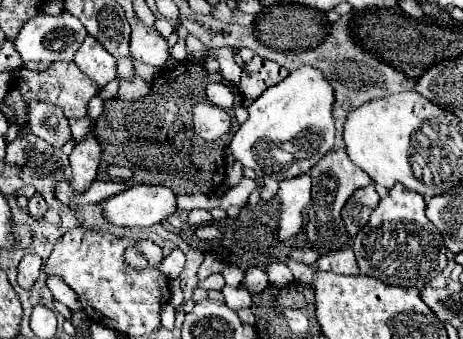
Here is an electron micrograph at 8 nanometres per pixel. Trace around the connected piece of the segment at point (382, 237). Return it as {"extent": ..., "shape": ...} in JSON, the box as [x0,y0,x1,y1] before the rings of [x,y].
{"extent":[352,184,446,288],"shape":[[[396,184],[384,198],[380,198],[368,224],[354,236],[352,242],[362,274],[392,286],[424,288],[432,274],[444,270],[446,246],[436,226],[426,218],[424,204],[426,202],[418,192],[406,190],[402,184]]]}

